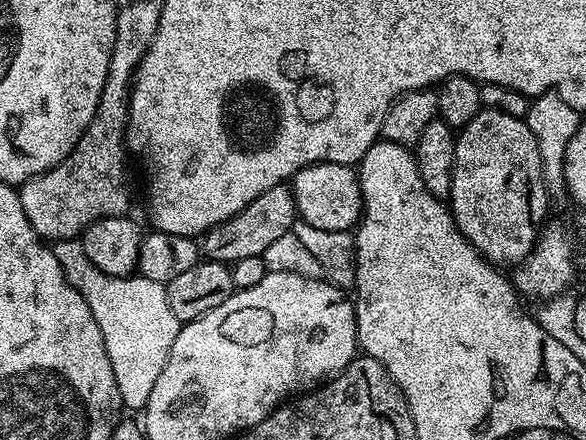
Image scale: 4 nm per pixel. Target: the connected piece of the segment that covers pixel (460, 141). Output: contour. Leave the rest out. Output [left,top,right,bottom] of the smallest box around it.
[450,107,550,267]

